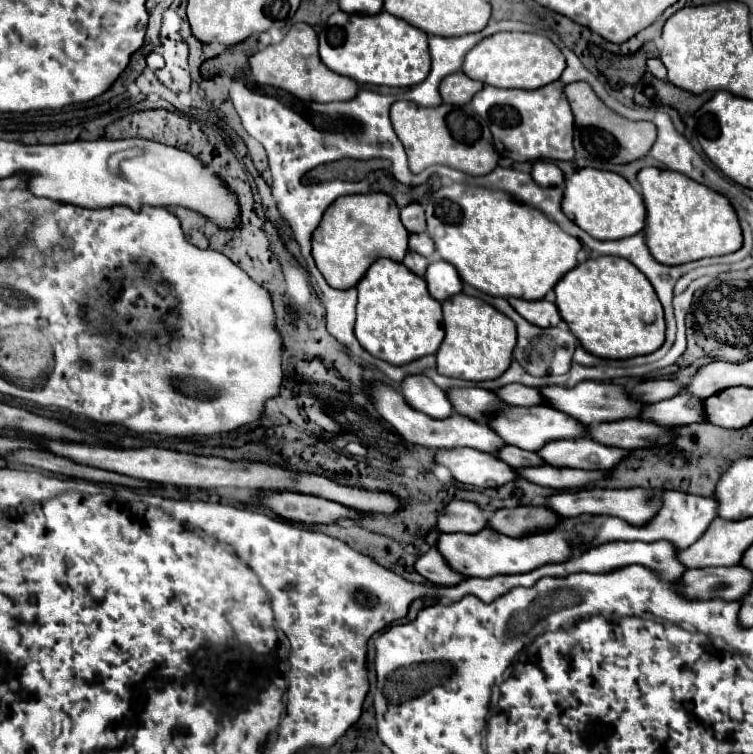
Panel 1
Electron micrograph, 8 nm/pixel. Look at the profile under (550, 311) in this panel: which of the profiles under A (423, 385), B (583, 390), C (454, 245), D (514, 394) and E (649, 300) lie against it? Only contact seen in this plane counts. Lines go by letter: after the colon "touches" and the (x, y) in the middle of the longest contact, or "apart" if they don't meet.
A: apart
B: apart
C: touches (525, 298)
D: apart
E: touches (558, 310)

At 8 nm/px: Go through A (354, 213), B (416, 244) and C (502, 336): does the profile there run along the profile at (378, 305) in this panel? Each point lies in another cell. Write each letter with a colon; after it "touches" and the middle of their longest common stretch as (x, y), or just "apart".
A: touches (373, 262)
B: apart
C: touches (442, 326)

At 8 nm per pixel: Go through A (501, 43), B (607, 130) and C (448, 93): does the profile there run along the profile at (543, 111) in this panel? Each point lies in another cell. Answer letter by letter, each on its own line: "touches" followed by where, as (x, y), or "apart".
A: touches (520, 88)
B: touches (570, 107)
C: touches (476, 93)

